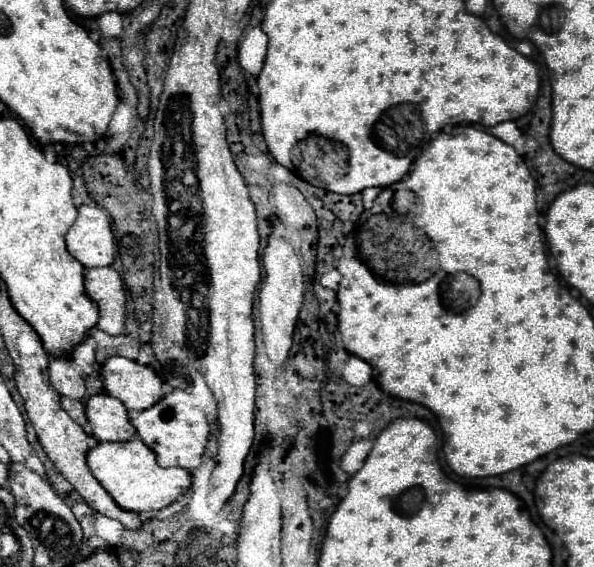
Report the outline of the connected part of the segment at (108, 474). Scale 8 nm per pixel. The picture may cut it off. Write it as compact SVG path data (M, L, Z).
M132 435L126 441L98 441L94 447L86 451L86 465L96 481L106 489L112 501L132 513L142 511L158 511L174 503L188 485L188 471L180 467L158 467L154 461L154 453Z

